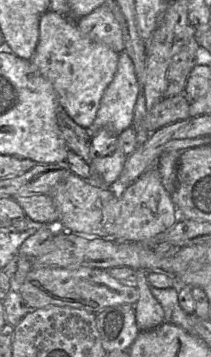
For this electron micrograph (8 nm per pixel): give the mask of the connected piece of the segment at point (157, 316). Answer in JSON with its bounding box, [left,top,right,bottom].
[135,270,165,331]

